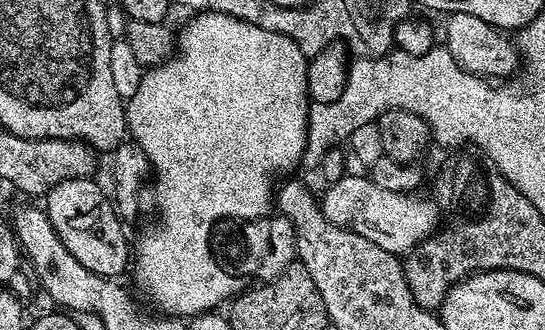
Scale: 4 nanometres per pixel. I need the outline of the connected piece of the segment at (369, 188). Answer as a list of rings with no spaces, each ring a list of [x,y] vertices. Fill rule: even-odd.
[[[346,175],[341,177],[338,181],[330,184],[325,194],[320,194],[319,204],[321,210],[325,212],[325,218],[327,218],[331,223],[335,223],[339,227],[344,229],[350,229],[355,231],[355,235],[363,235],[363,239],[371,239],[371,243],[379,243],[379,247],[383,247],[383,251],[391,251],[392,253],[398,255],[408,254],[410,249],[416,249],[422,241],[426,241],[427,238],[434,236],[438,232],[439,226],[437,226],[437,209],[439,210],[439,205],[436,200],[428,201],[425,197],[417,197],[421,195],[414,195],[413,193],[400,193],[399,191],[387,191],[387,187],[379,187],[379,183],[373,181],[372,176],[365,175],[365,177],[352,177],[352,175]]]

